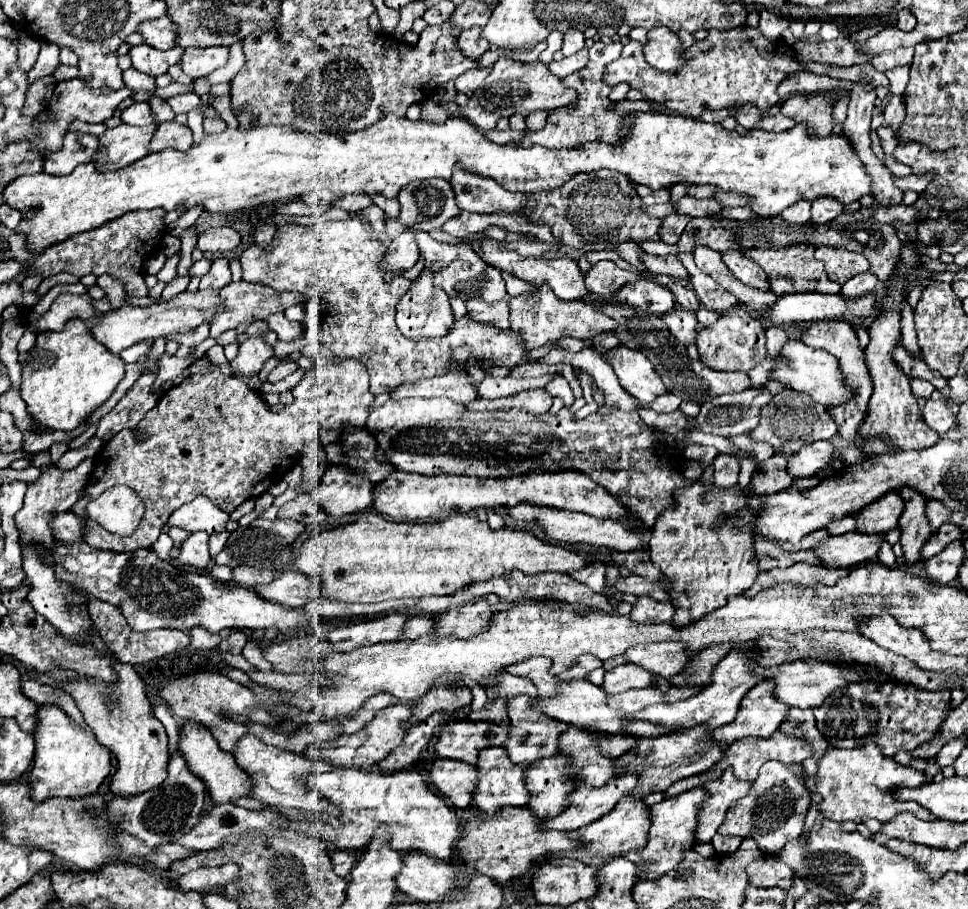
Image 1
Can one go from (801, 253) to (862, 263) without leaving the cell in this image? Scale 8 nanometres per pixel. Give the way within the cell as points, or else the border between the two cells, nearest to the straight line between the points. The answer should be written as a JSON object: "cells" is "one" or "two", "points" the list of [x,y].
{"cells":"two","points":[[815,247],[814,257],[817,260],[822,261],[824,263],[825,271],[828,275],[828,278],[832,282],[838,283],[841,287]]}

